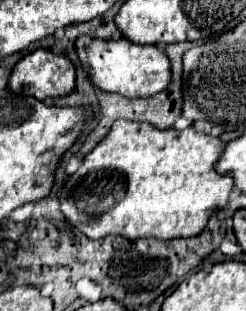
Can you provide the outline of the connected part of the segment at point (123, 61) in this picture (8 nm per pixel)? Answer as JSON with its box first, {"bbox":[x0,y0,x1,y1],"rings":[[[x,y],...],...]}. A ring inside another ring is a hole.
{"bbox":[76,36,170,98],"rings":[[[80,36],[76,40],[76,54],[80,64],[88,68],[88,76],[102,92],[122,94],[126,98],[146,98],[166,90],[170,82],[170,62],[158,46],[132,44],[126,38],[100,40],[92,36]]]}

